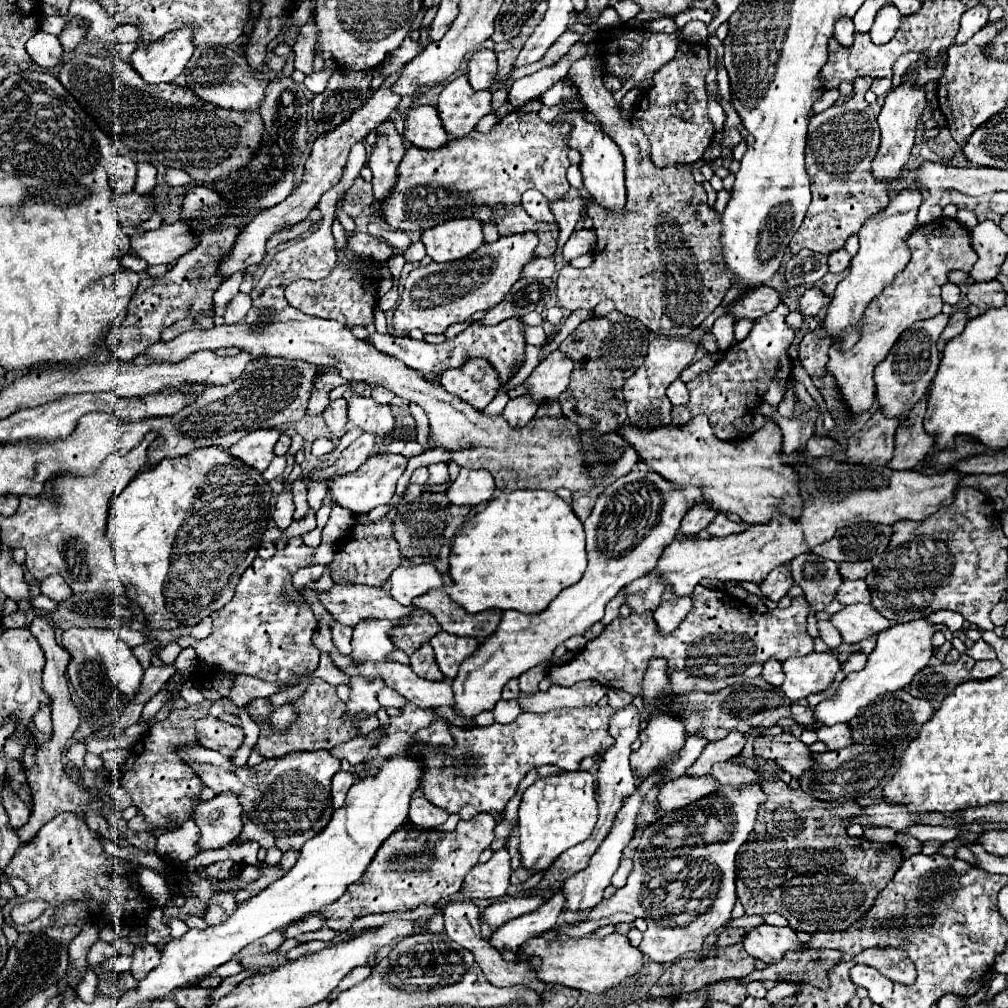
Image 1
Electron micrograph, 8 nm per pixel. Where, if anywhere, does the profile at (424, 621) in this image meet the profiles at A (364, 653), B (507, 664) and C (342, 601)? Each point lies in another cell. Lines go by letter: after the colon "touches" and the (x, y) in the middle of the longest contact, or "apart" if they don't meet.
A: touches (391, 637)
B: apart
C: touches (410, 616)

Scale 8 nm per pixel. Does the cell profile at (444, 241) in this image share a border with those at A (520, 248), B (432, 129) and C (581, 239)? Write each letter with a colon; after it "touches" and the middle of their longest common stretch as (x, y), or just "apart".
A: touches (459, 258)
B: apart
C: apart

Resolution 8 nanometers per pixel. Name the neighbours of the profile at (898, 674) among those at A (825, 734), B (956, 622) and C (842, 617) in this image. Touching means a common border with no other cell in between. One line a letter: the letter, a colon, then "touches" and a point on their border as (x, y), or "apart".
A: touches (835, 723)
B: touches (927, 621)
C: touches (883, 630)

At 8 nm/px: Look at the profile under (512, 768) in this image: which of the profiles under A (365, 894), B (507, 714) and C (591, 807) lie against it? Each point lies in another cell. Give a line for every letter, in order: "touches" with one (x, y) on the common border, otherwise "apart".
A: touches (478, 815)
B: touches (508, 722)
C: touches (571, 770)

